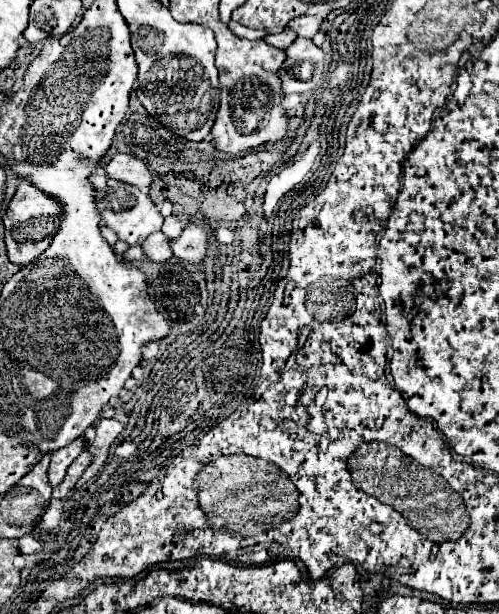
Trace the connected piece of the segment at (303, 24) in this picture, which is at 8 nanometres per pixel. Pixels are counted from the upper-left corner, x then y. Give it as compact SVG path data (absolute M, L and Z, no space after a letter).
M297 17L289 23L289 29L293 29L299 37L313 37L315 33L321 31L321 17Z

